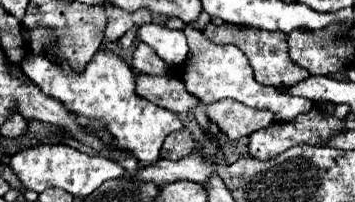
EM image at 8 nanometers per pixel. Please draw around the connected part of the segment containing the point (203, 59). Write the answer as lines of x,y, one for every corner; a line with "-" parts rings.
185,27
183,31
187,35
191,57
181,67
181,79
187,87
187,91
193,91
195,95
199,95
199,99
203,103
213,103
213,99
235,99
235,101
239,101
243,105
249,105
249,107
255,107
255,109
273,111
275,121
291,121
299,113
307,113
315,107
305,97
289,95
285,91
279,91
277,87
259,85
253,77
253,71
251,71
251,65
249,65
247,57
237,47
233,47
233,45
215,45
209,39
205,39
205,35
201,35
199,29
193,29
193,27

